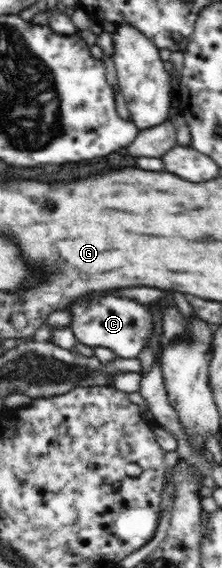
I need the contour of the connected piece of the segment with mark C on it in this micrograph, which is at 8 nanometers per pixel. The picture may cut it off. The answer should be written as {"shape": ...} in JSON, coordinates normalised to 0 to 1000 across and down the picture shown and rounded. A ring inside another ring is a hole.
{"shape":[[[464,518],[464,523],[419,523],[401,530],[329,537],[315,562],[315,577],[374,607],[482,611],[563,632],[626,629],[626,621],[671,607],[698,576],[698,555],[671,537],[608,526],[527,523],[518,518]]]}

